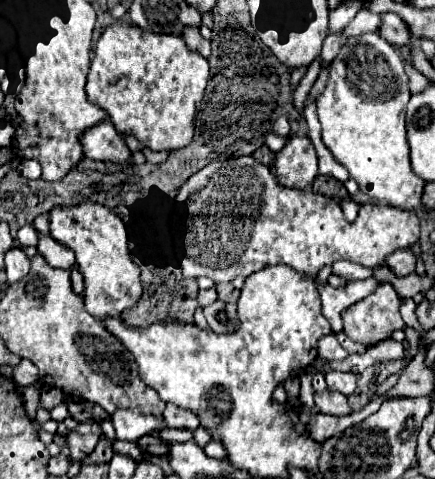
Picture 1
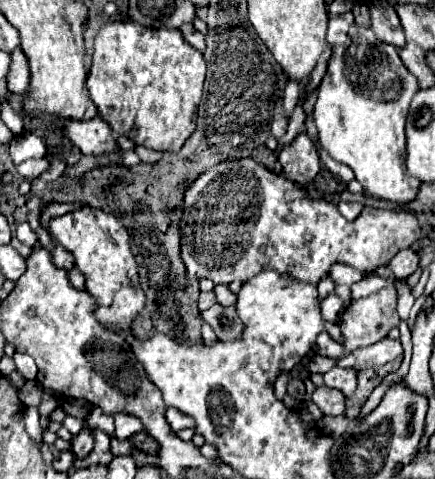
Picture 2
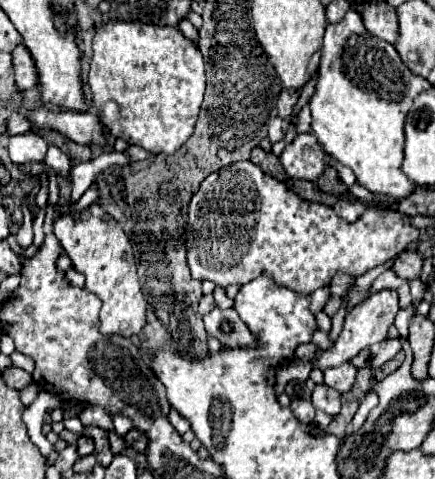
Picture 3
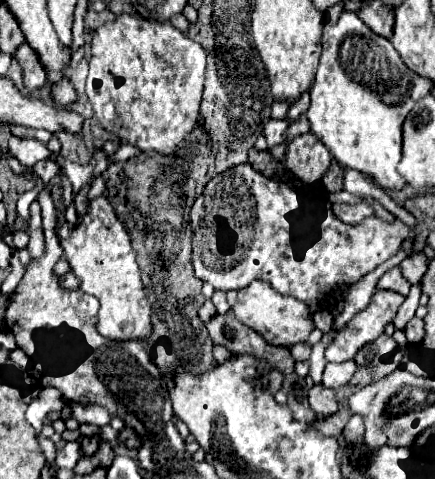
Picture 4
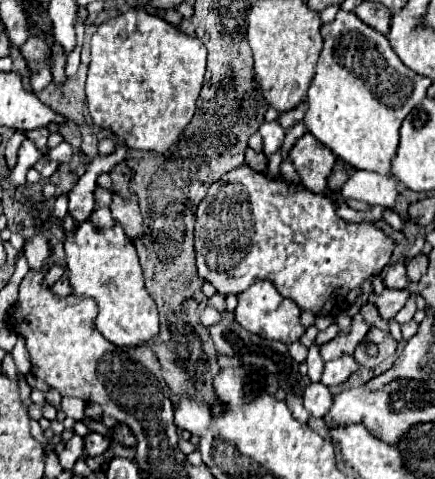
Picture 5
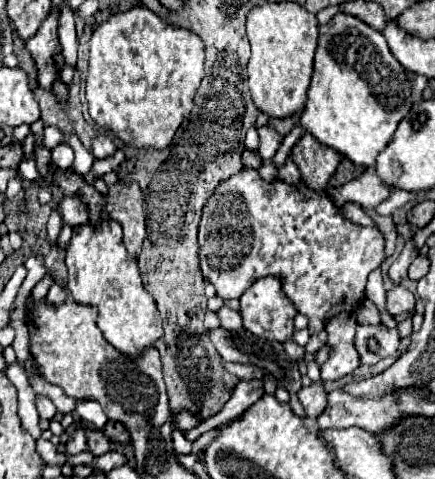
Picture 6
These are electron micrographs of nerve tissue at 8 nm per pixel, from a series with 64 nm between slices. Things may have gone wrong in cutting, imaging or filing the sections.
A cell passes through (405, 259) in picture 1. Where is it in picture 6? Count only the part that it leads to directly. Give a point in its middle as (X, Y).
(418, 270)

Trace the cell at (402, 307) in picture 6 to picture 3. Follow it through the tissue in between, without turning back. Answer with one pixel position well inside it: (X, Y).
(368, 324)

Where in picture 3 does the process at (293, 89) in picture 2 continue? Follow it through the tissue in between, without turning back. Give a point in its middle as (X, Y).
(288, 99)

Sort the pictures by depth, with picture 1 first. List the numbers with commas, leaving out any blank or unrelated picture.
1, 2, 3, 4, 5, 6

